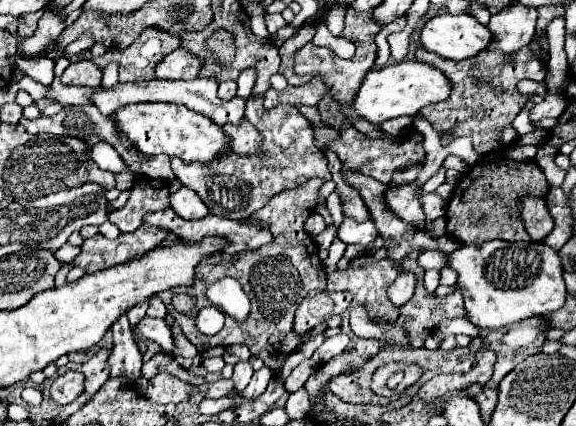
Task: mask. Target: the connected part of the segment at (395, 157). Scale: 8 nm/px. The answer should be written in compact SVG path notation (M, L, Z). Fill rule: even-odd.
M346 128L346 130L340 130L340 138L338 138L338 144L334 144L334 152L340 156L340 160L344 164L350 164L350 168L360 170L360 172L380 180L382 184L386 184L386 182L390 182L392 172L396 168L404 168L404 166L410 166L414 162L425 160L426 152L422 140L423 136L415 129L412 129L408 136L398 145L392 140L368 138L368 136L360 134L356 128Z

